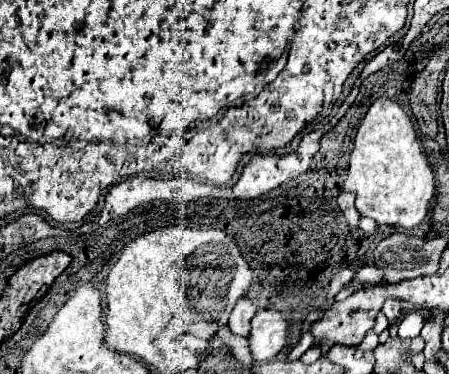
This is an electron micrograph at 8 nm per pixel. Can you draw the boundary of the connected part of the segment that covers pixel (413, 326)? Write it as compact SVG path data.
M414 312L414 314L408 314L408 316L402 320L402 324L398 326L398 334L400 334L400 336L418 336L422 326L424 326L424 316L422 316L422 312Z

